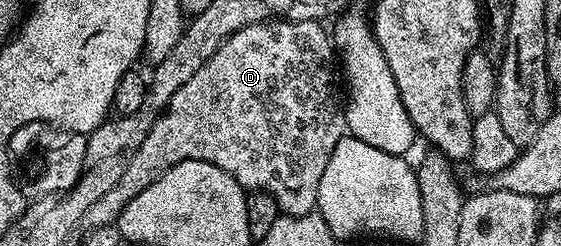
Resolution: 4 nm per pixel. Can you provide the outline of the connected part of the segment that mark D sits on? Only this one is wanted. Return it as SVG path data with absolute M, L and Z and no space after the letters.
M281 18L266 20L263 24L251 24L238 30L230 38L226 38L226 42L222 42L222 46L218 46L218 50L204 63L202 70L198 70L198 74L194 74L194 78L190 78L190 82L186 82L186 86L182 86L174 94L174 98L170 98L168 107L157 115L150 134L146 134L146 142L142 142L142 146L138 146L134 158L130 158L130 166L126 166L126 174L122 174L122 178L118 178L117 184L106 194L102 194L102 198L98 198L98 202L94 202L94 206L90 206L90 210L86 210L82 221L83 227L91 230L107 224L115 225L116 219L119 218L126 202L130 202L130 198L134 198L142 190L146 190L146 186L150 186L150 182L162 178L162 174L166 174L166 170L178 166L178 162L186 162L187 160L210 162L214 166L218 166L218 170L226 170L226 174L234 177L240 183L241 188L270 194L278 202L283 215L309 215L316 207L318 182L322 182L322 173L326 171L326 162L330 162L330 154L334 154L334 146L338 146L338 142L346 134L344 104L341 93L340 96L336 93L336 80L338 84L338 68L334 63L334 45L330 39L329 29L321 21Z

